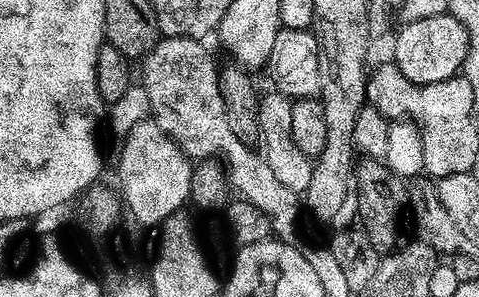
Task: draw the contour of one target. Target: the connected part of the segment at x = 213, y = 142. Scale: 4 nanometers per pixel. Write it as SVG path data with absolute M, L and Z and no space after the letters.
M164 36L158 40L152 51L142 58L142 77L139 81L150 101L153 120L159 123L160 129L176 142L190 160L220 157L226 165L230 186L235 191L241 192L238 194L241 194L244 200L251 202L253 206L259 207L268 215L273 222L272 234L286 244L302 246L307 229L303 226L305 209L300 194L291 191L289 187L283 187L283 183L276 178L275 171L271 169L264 156L258 150L253 151L253 147L248 142L239 140L238 136L231 131L231 127L228 126L227 109L223 104L222 91L219 90L220 70L204 45L202 40L194 37Z

